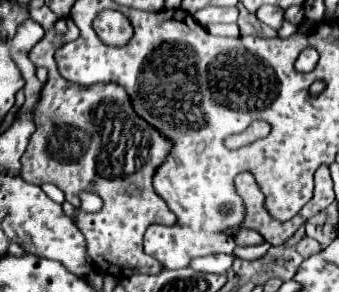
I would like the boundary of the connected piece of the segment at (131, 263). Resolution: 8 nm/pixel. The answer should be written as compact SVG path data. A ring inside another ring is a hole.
M62 18L28 54L34 66L48 68L48 82L34 108L36 130L22 156L22 178L30 184L50 182L64 192L66 200L76 208L74 222L84 234L86 252L100 272L112 276L159 274L164 267L142 252L142 236L150 224L176 222L176 216L152 188L152 176L168 156L170 142L136 116L122 86L82 86L58 74L54 52L76 38L78 26L72 18ZM80 190L92 190L102 196L104 206L98 214L80 210Z

